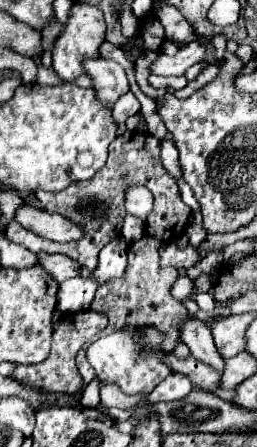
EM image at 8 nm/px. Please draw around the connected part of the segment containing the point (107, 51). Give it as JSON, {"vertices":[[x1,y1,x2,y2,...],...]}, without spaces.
{"vertices":[[105,41,104,46,100,48,100,56,106,58,106,60,114,60,114,62,118,62,120,66,124,66,124,70,128,72,130,86,132,86,132,80,134,80,134,64,128,60,128,56,126,56,126,52,124,52,122,48,118,48,118,46,114,46,114,44]]}

